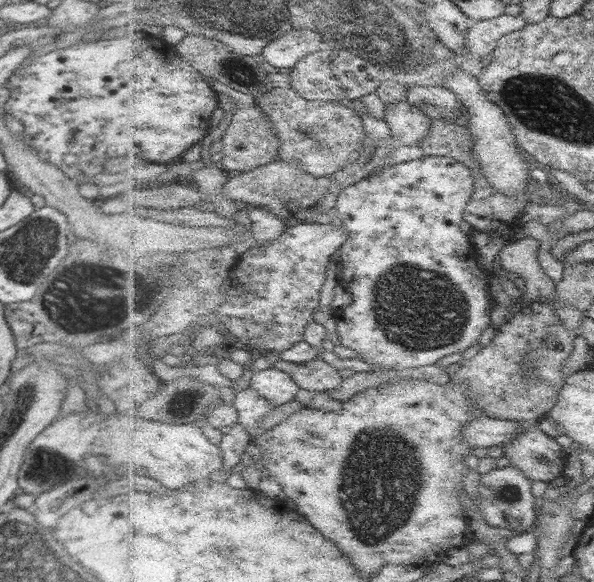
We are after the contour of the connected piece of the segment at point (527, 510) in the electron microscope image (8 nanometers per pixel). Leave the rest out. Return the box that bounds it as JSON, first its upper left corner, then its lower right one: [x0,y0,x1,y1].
[474,465,541,532]

